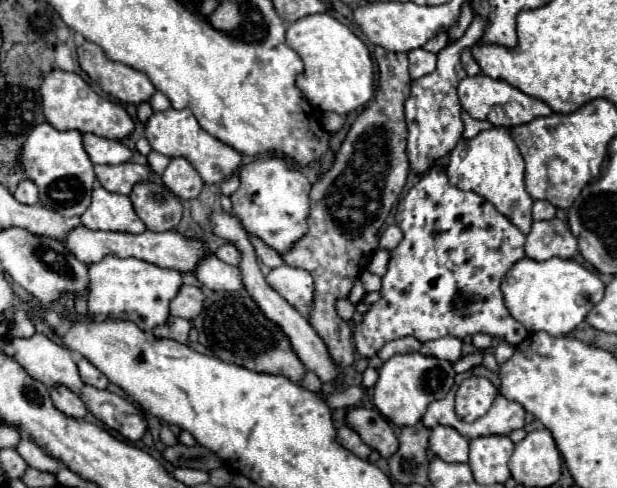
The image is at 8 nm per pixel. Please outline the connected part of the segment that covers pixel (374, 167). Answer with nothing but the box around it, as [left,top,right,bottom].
[284,47,410,369]

